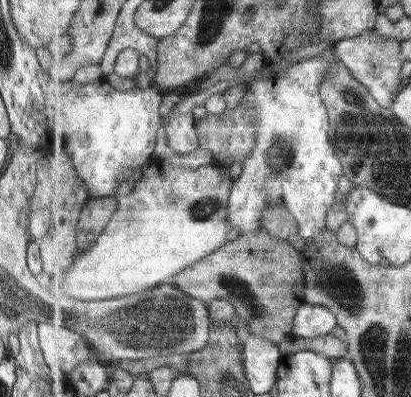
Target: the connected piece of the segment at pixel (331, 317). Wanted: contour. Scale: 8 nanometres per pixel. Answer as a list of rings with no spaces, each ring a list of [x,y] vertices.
[[[308,302],[298,314],[295,333],[302,337],[322,337],[333,334],[340,326],[339,317],[333,309]]]

